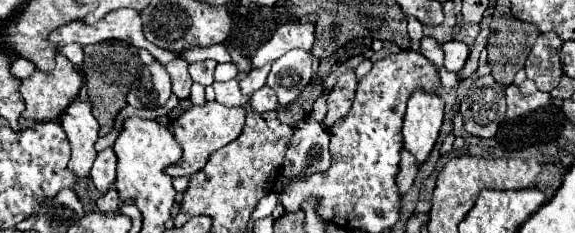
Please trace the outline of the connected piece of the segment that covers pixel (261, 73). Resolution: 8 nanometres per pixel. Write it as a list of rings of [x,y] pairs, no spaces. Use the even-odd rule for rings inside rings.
[[[264,65],[264,67],[258,67],[258,69],[252,69],[242,81],[240,81],[240,87],[242,87],[242,93],[246,95],[252,95],[254,91],[258,91],[264,83],[266,83],[266,77],[270,73],[270,65]]]

